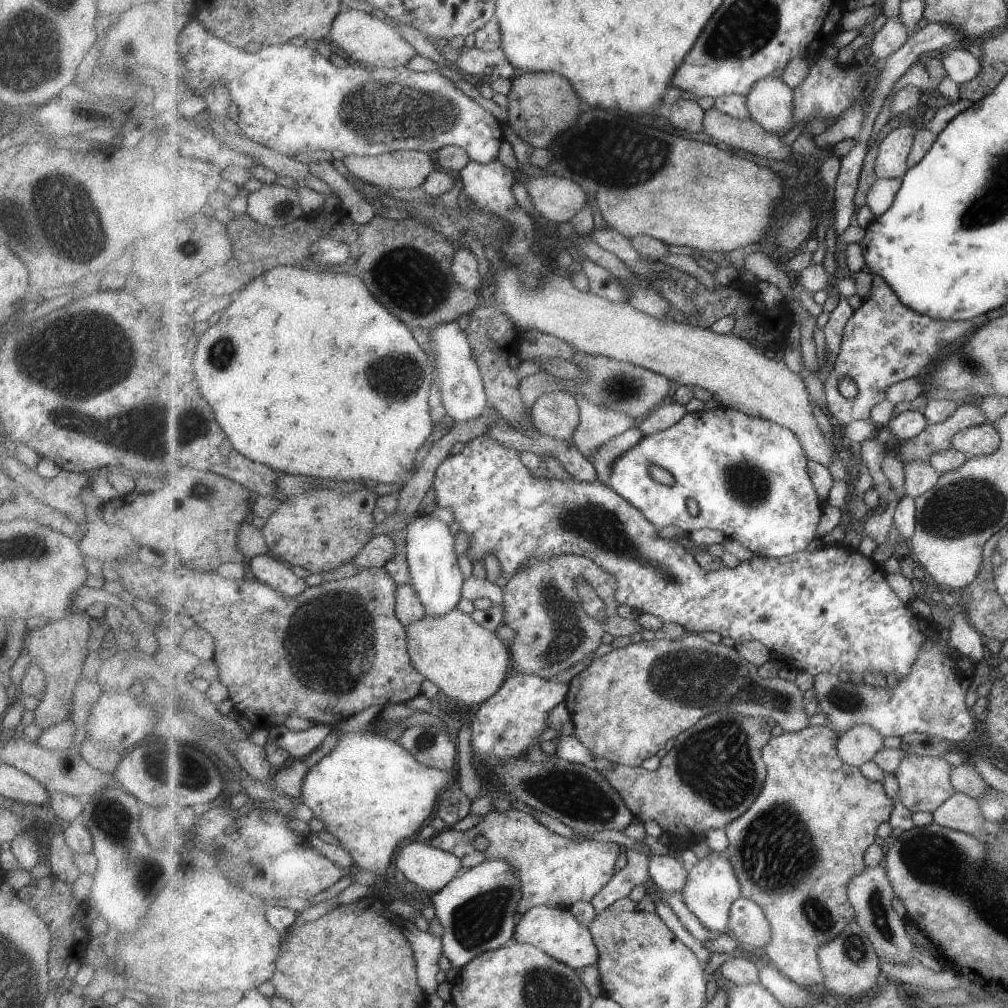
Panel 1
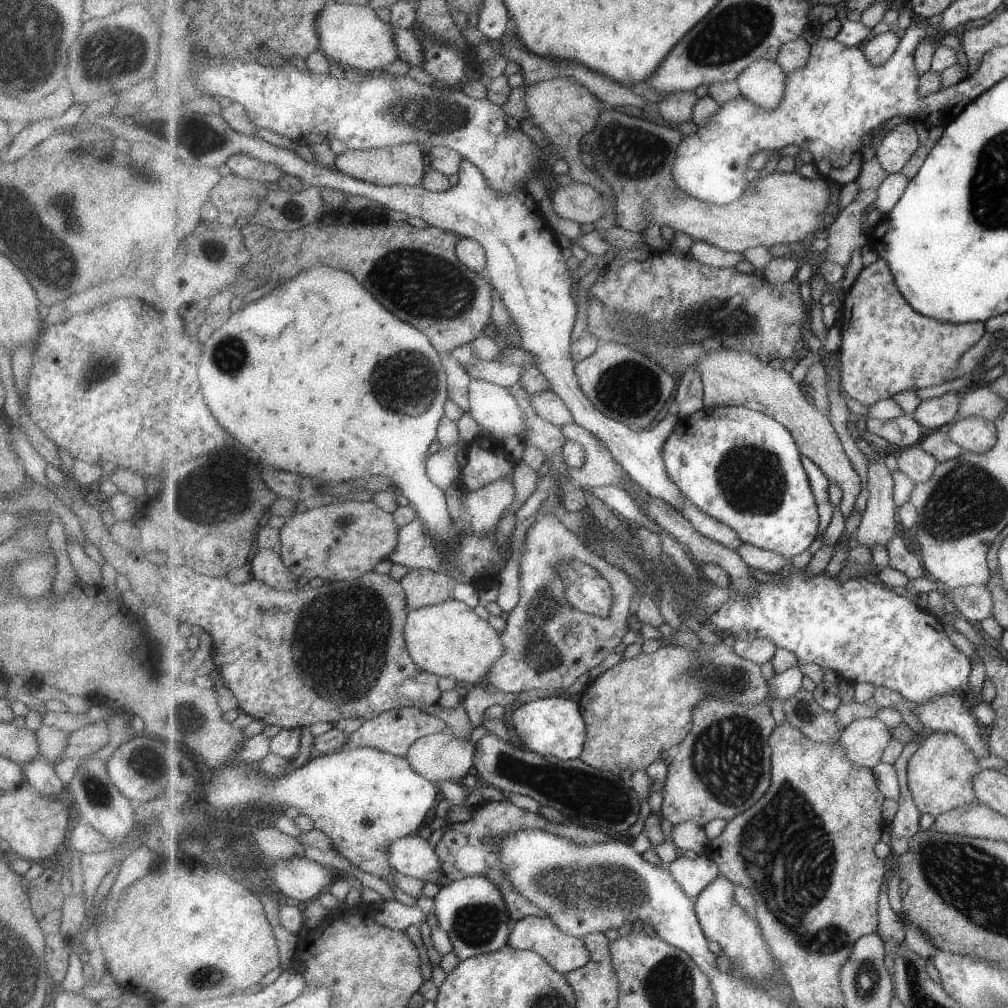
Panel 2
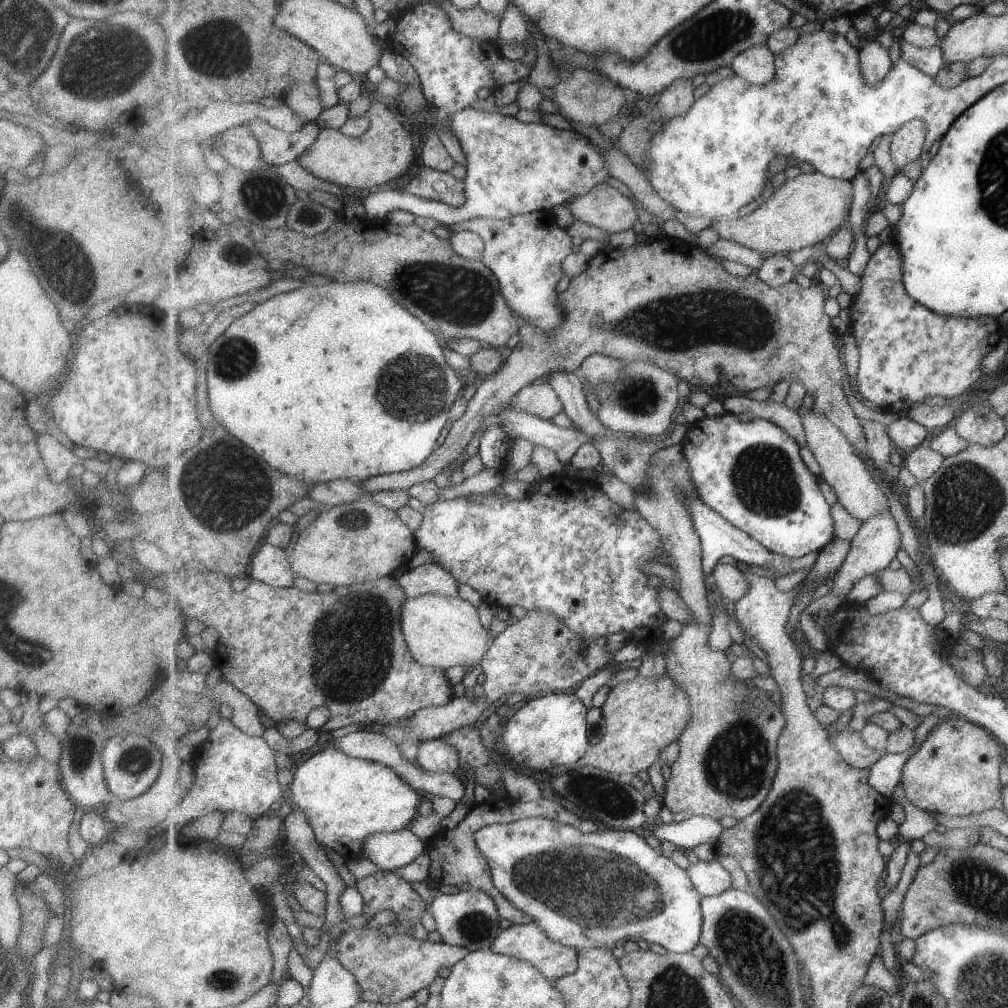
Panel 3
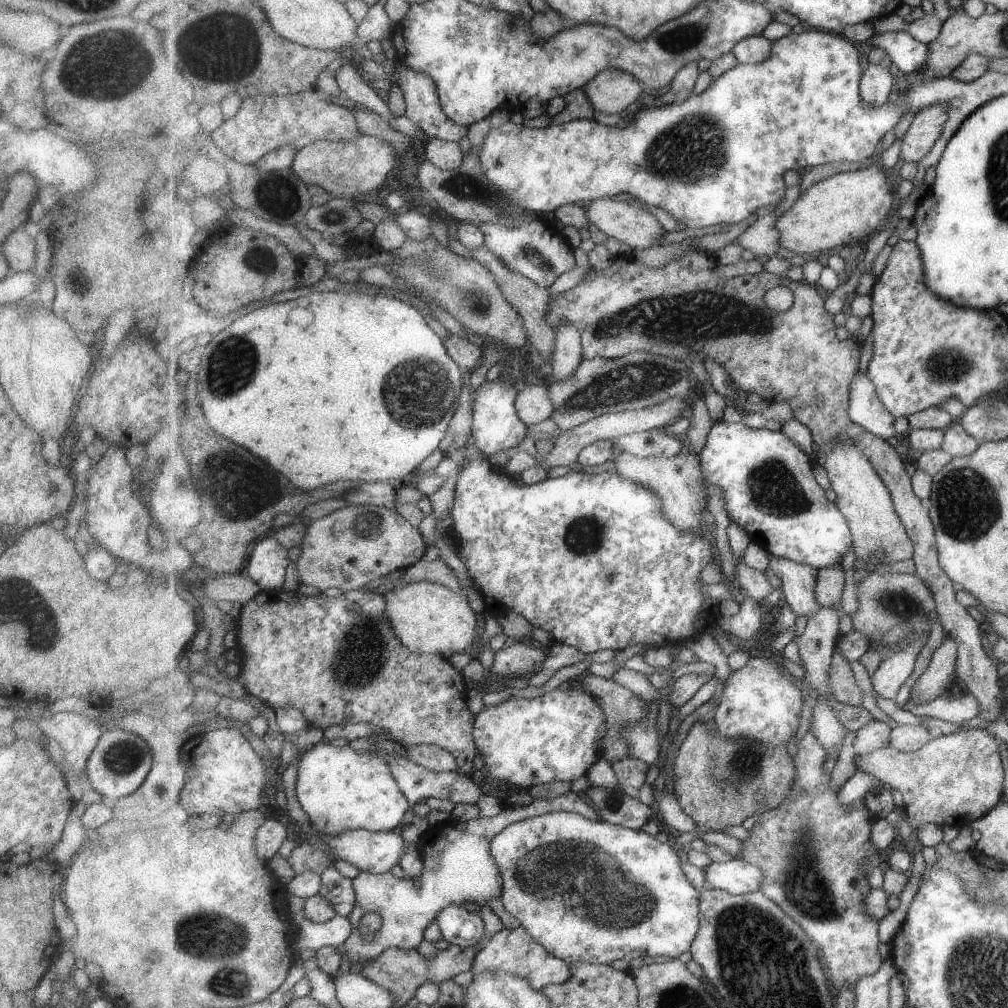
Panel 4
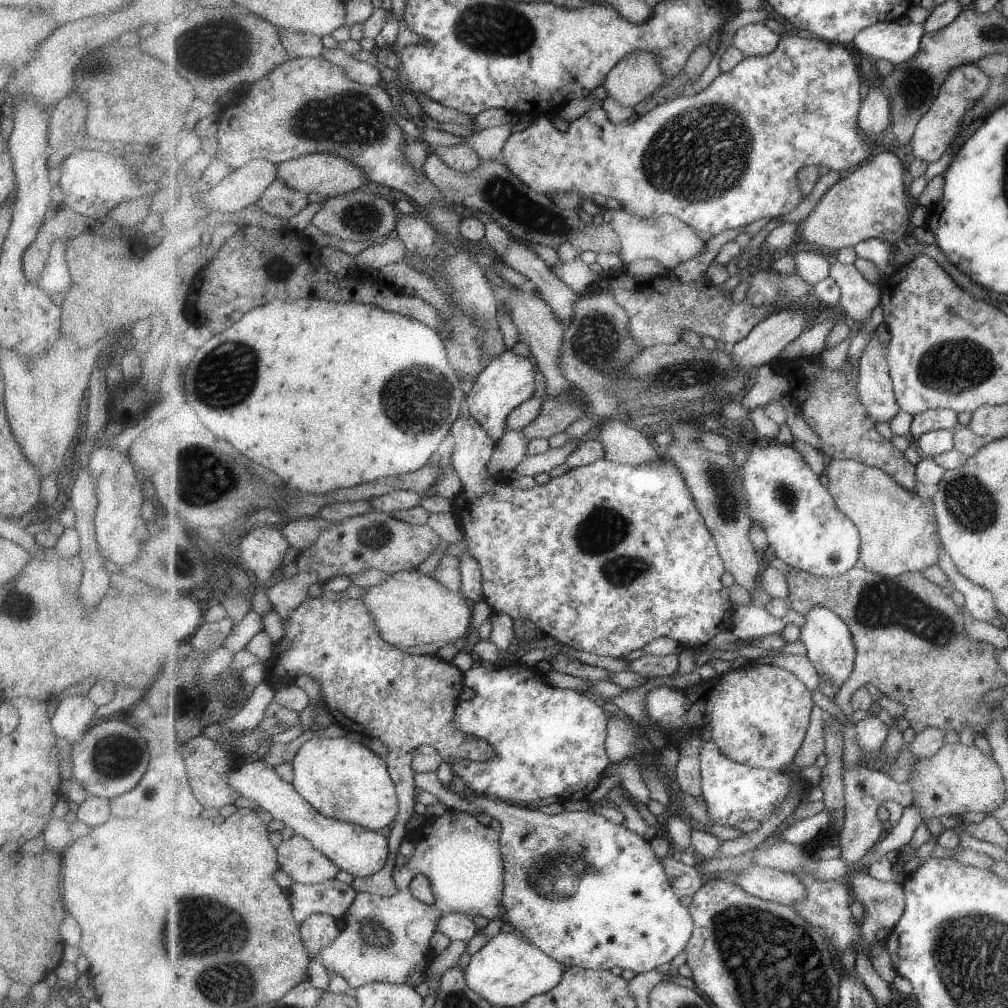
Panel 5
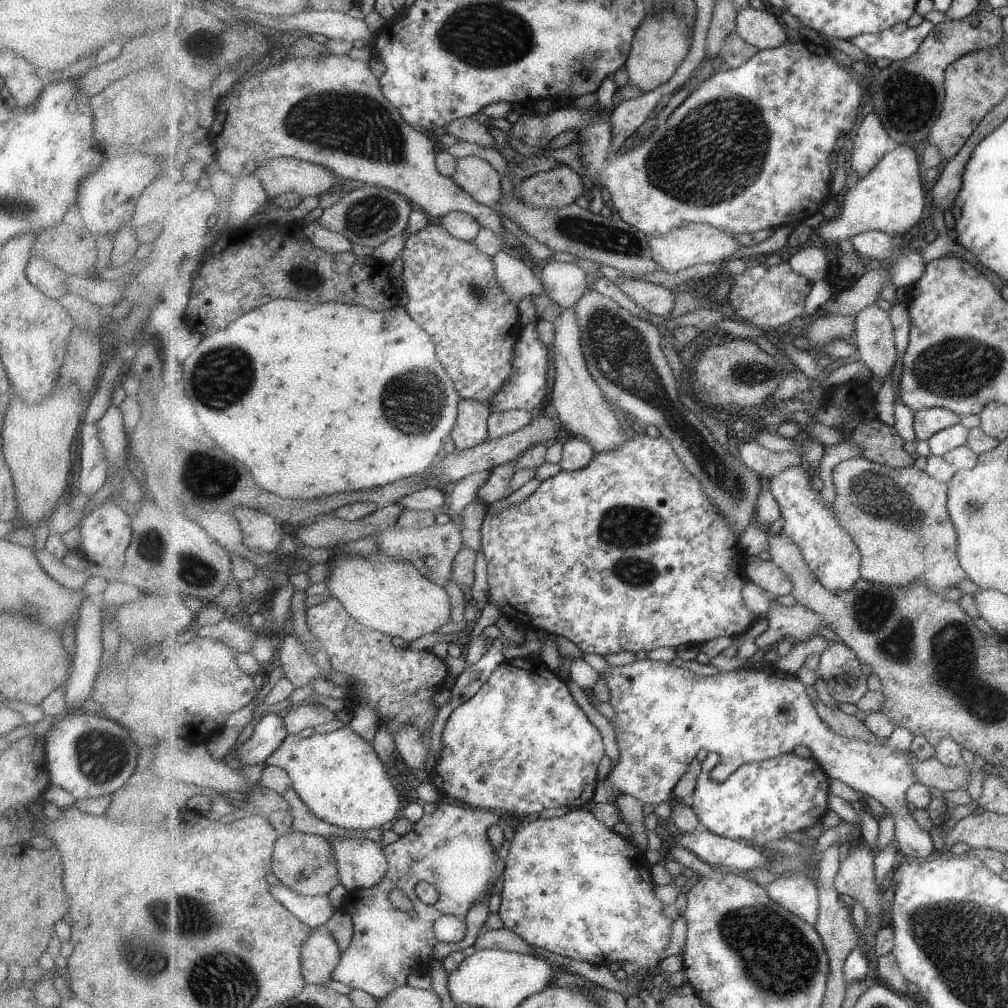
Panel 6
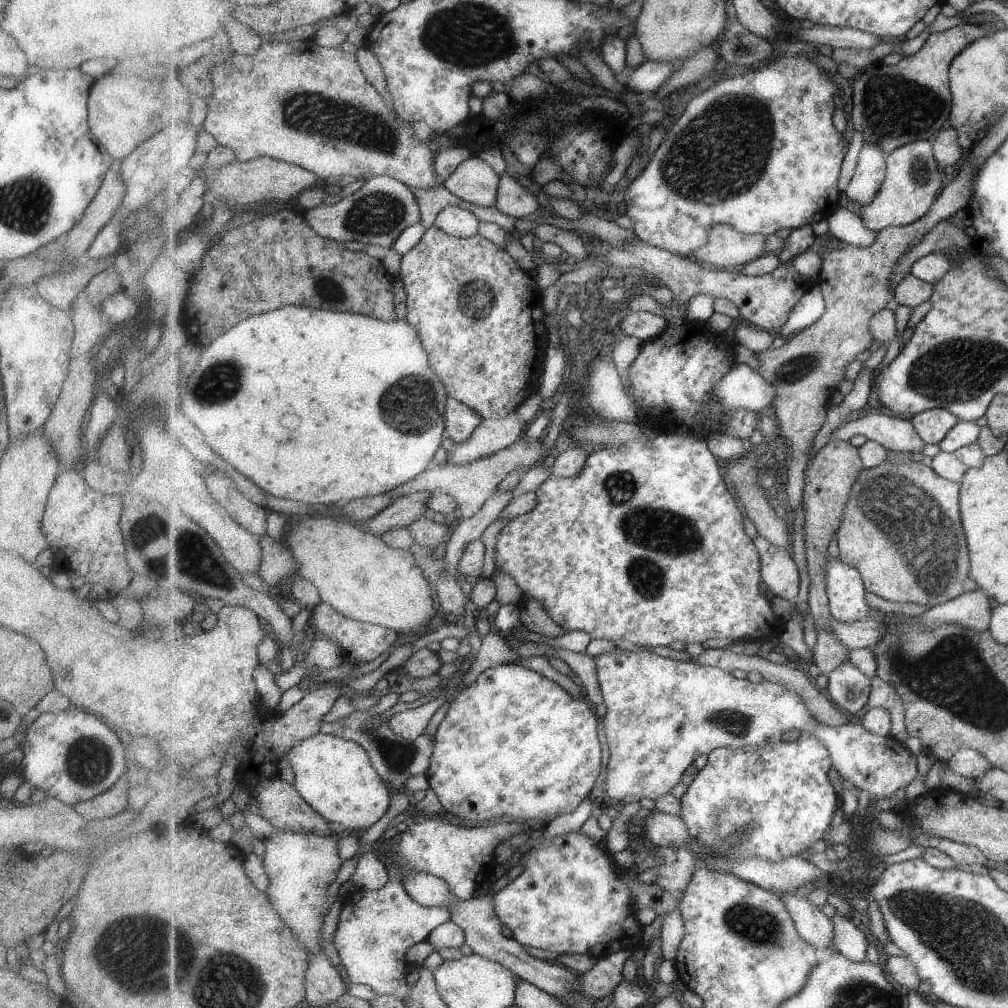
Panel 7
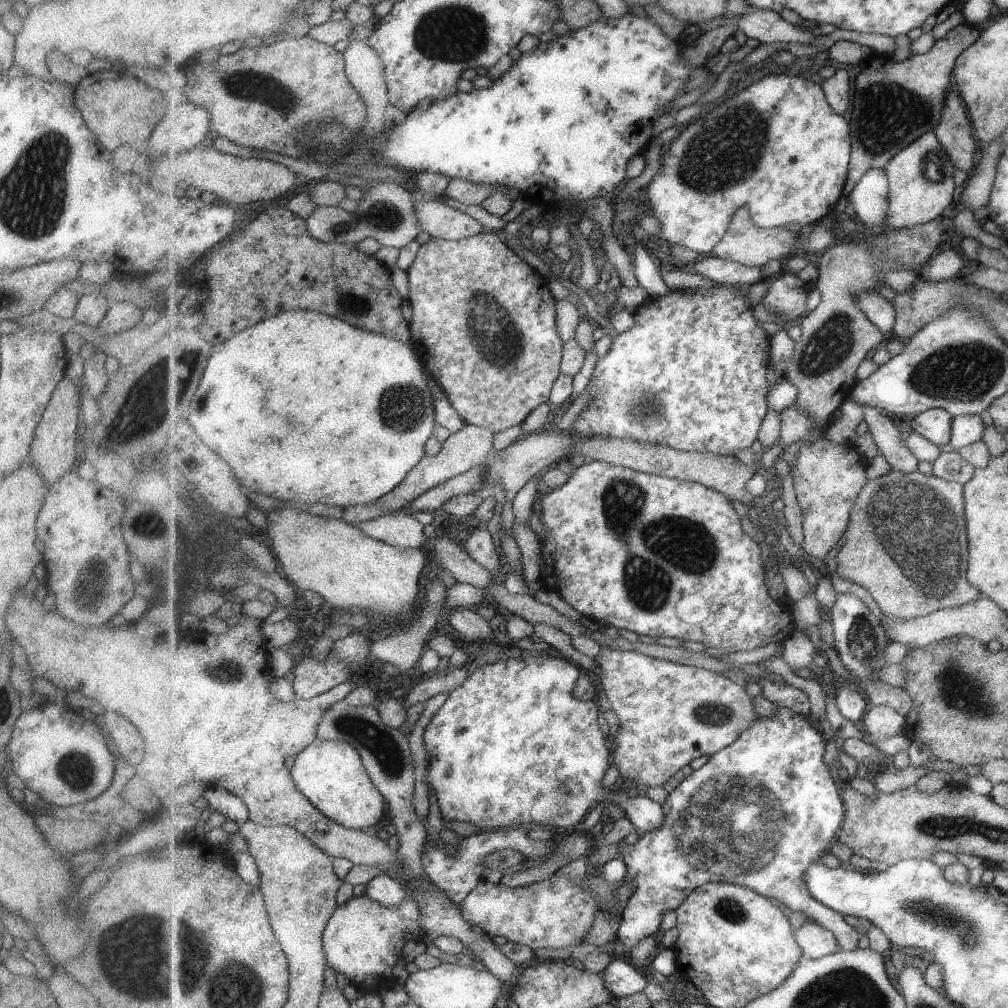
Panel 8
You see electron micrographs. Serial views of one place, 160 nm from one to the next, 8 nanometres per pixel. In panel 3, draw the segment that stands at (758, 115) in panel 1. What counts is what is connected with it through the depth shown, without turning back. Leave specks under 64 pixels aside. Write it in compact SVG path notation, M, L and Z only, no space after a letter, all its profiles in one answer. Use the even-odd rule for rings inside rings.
M767 45L752 46L735 57L732 67L750 83L767 84L776 73L776 54Z

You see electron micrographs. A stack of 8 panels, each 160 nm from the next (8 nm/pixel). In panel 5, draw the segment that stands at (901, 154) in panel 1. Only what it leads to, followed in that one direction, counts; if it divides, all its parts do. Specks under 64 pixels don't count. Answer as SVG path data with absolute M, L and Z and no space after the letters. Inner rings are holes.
M967 63L954 68L930 111L919 121L911 142L913 156L930 163L945 156L960 129L964 127L964 116L971 110L971 107L974 107L974 102L987 90L987 87L990 87L990 84L991 78L975 63Z

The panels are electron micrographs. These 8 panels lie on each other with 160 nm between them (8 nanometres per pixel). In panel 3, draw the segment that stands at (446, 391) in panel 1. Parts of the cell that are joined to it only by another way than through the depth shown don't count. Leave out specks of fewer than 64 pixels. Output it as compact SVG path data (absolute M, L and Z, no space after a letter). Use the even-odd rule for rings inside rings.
M513 405L505 407L498 415L503 415L507 423L501 425L513 439L527 439L536 445L552 448L562 462L571 462L580 446L591 443L594 438L577 428L561 428L547 419L518 411Z

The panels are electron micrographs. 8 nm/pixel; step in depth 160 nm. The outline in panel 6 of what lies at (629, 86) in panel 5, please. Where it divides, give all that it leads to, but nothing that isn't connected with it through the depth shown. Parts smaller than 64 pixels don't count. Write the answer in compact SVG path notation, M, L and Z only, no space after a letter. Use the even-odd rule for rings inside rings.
M673 9L649 15L636 32L632 42L632 53L625 64L629 76L628 83L639 87L645 94L671 80L691 52L693 34L694 26L690 27L682 14Z

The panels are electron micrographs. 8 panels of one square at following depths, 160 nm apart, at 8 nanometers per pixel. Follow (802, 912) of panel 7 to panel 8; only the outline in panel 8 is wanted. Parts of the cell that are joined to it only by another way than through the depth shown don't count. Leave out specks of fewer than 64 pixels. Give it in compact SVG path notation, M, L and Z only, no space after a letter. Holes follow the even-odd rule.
M813 919L798 928L795 933L797 944L808 959L820 959L842 948L835 933Z

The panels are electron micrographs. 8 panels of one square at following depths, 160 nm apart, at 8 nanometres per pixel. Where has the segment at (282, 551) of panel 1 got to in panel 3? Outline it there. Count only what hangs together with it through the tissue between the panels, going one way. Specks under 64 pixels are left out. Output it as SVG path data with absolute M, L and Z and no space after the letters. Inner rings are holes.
M371 497L343 503L332 508L324 508L318 519L314 520L299 537L289 546L290 560L297 571L297 576L305 577L316 584L329 583L335 587L370 583L390 576L399 568L406 568L409 560L418 552L415 533L399 516L398 511L391 510Z

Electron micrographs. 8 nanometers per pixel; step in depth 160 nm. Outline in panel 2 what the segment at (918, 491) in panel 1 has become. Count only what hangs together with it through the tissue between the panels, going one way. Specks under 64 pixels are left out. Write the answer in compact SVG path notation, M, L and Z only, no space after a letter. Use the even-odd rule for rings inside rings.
M919 444L904 450L898 458L898 469L905 472L915 484L927 482L940 463L933 454L926 452Z

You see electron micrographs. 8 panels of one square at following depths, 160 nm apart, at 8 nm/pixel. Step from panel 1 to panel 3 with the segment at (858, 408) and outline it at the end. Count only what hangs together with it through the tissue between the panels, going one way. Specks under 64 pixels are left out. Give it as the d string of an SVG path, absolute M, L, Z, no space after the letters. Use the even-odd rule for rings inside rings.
M886 243L872 255L873 258L861 278L861 289L849 306L852 318L850 326L859 346L857 379L862 396L878 404L880 408L894 413L909 412L932 396L959 401L961 394L967 392L971 384L981 376L981 358L996 347L1000 332L999 322L989 316L971 318L969 322L967 318L940 315L932 311L906 291L904 258L898 245Z

